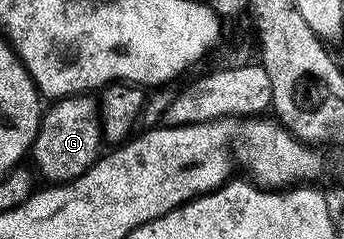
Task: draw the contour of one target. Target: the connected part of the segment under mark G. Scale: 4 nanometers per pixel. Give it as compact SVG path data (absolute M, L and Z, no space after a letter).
M80 94L78 96L64 96L63 99L54 101L50 105L51 109L44 111L42 113L41 119L39 121L39 129L37 130L37 134L35 135L35 142L31 145L29 152L33 157L35 155L35 164L34 167L37 169L39 167L39 172L41 175L47 179L47 182L50 182L52 185L57 184L65 184L68 180L75 180L81 174L85 174L85 170L89 170L99 159L101 155L101 149L99 149L99 144L101 145L101 115L100 115L100 101L96 99L94 95L91 94Z

